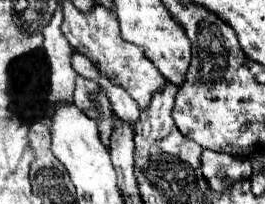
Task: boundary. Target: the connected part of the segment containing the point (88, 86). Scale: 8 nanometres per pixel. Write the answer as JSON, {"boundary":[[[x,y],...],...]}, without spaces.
{"boundary":[[[78,77],[76,91],[74,91],[74,103],[78,107],[82,107],[82,111],[86,111],[98,123],[100,139],[108,147],[108,137],[110,137],[112,129],[116,127],[116,123],[112,123],[114,111],[108,103],[108,97],[102,93],[102,89],[94,81]]]}

